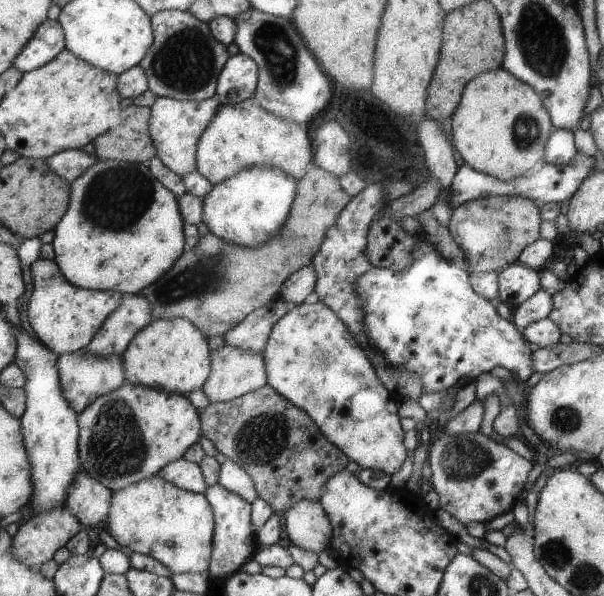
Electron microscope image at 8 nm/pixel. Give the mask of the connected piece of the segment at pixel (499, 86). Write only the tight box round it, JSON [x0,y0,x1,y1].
[451,67,554,180]

